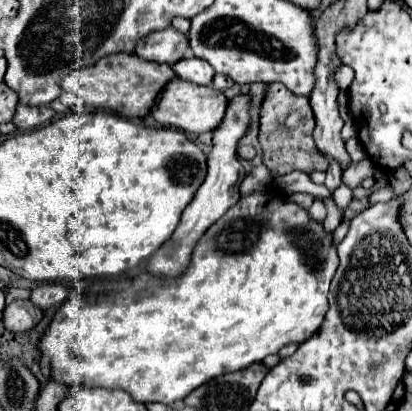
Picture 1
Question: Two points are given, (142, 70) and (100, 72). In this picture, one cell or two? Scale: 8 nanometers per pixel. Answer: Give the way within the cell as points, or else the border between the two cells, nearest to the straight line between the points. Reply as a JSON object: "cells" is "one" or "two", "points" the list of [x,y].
{"cells":"one","points":[[121,77]]}

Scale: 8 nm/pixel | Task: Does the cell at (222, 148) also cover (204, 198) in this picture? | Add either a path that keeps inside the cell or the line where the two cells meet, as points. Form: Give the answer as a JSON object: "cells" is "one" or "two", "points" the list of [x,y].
{"cells":"one","points":[[214,173]]}

